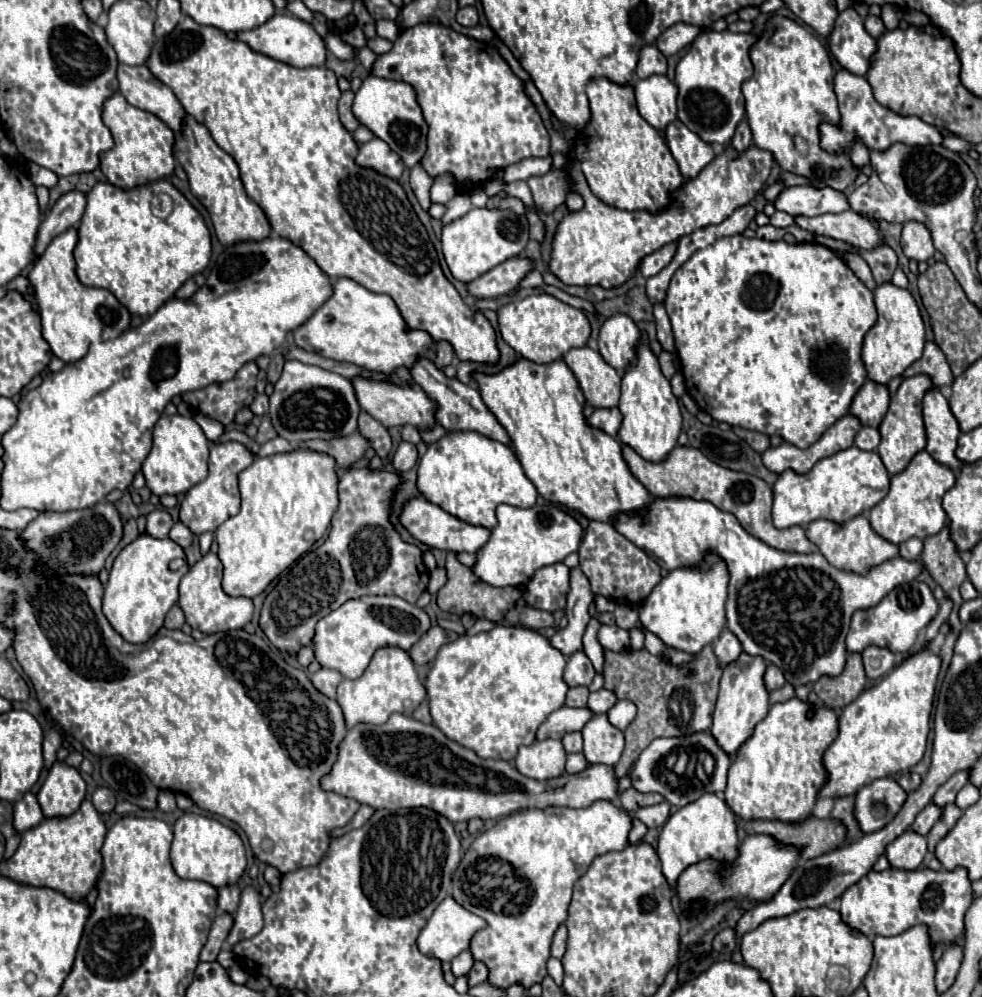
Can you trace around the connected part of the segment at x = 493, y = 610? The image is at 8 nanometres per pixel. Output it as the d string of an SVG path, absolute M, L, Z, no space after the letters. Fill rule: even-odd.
M455 553L447 555L447 563L445 563L445 571L447 571L447 583L439 589L437 593L437 605L441 611L449 613L449 615L473 615L473 617L483 617L495 623L503 623L505 615L515 607L515 603L519 599L523 599L523 587L487 587L487 583L475 579L475 575L471 573L469 567L461 565L455 559Z

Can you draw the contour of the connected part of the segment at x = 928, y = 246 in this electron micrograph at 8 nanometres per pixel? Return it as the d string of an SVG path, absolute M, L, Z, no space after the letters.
M907 221L903 225L903 233L901 233L901 247L903 253L909 259L915 261L927 261L929 257L933 257L935 247L933 247L933 239L929 229L919 223L919 221Z

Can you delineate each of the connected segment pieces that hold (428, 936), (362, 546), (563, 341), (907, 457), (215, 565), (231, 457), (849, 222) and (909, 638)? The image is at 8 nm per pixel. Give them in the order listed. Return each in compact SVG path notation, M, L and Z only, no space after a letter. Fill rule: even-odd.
M451 897L443 899L423 931L419 933L417 947L423 955L439 961L451 961L469 947L471 935L485 927L483 919L463 911Z
M347 469L343 473L339 481L339 507L333 515L329 537L323 545L305 553L293 567L289 567L279 577L279 583L265 597L259 627L275 649L297 657L303 647L313 647L317 621L339 609L349 599L357 599L363 595L397 595L409 603L415 603L419 595L427 589L429 571L423 565L421 549L405 543L389 523L389 499L399 481L401 477L397 473L387 471L373 473L371 469Z
M531 295L503 305L499 311L499 331L507 345L533 363L553 363L573 347L585 347L591 337L591 325L583 311L565 305L553 295Z
M915 375L915 377L903 379L897 393L891 397L889 409L879 425L881 443L877 447L877 453L879 453L885 469L891 475L905 471L905 467L915 457L915 453L925 449L925 427L923 427L923 417L921 417L921 401L923 401L925 391L931 387L933 387L933 383L931 383L931 379L927 379L927 375Z
M215 553L203 555L183 575L183 579L179 583L179 607L183 609L185 619L193 629L199 629L203 633L219 633L219 631L241 629L245 623L251 621L251 615L253 615L251 599L229 597L221 589L221 575L223 575L223 565L219 563L219 557Z
M227 441L227 443L215 443L211 447L209 457L209 475L191 491L185 493L185 499L181 501L181 523L189 527L195 535L201 535L205 531L215 531L225 519L239 513L239 485L237 477L239 473L253 463L255 455L247 451L239 441Z
M843 211L837 215L827 213L827 215L817 215L817 217L795 217L795 223L801 229L807 229L815 235L845 241L865 251L873 251L885 243L877 225L853 211Z
M911 581L905 585L895 587L887 597L883 597L875 607L857 611L851 621L851 631L847 635L847 651L849 653L861 653L865 647L885 647L893 653L909 653L913 645L917 643L919 633L923 627L929 625L929 621L937 615L937 601L931 593L931 589L921 581Z

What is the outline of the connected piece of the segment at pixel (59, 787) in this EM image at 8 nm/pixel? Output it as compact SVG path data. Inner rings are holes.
M57 761L37 793L43 815L47 819L73 815L85 799L85 787L87 785L77 769Z

